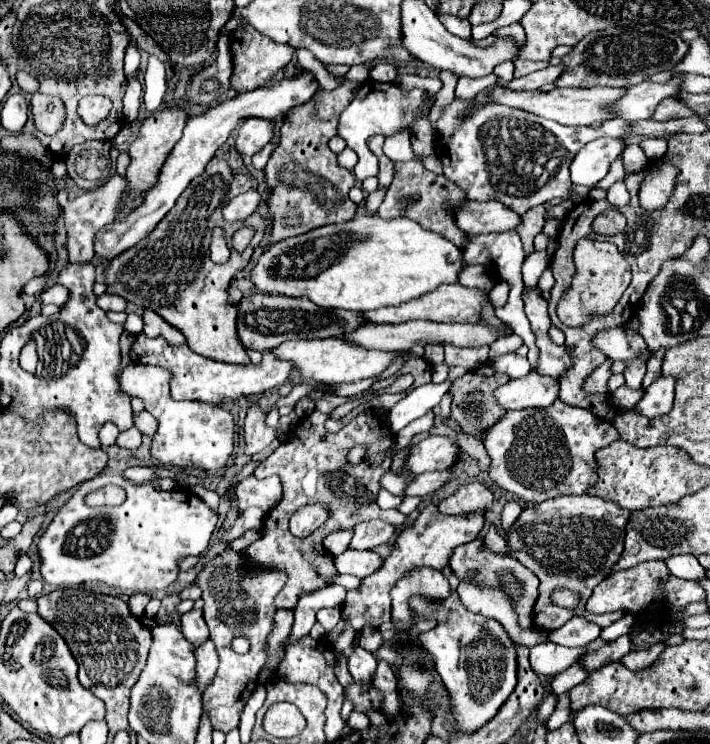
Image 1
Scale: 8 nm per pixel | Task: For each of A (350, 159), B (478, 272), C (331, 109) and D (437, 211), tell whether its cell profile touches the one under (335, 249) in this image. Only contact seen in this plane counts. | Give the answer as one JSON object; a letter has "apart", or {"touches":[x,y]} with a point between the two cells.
{"A":"apart","B":{"touches":[460,273]},"C":{"touches":[316,228]},"D":{"touches":[423,227]}}

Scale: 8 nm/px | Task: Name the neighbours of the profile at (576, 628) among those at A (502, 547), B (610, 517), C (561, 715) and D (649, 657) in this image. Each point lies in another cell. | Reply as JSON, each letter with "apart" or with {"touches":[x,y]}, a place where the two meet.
{"A":"apart","B":{"touches":[580,616]},"C":"apart","D":"apart"}

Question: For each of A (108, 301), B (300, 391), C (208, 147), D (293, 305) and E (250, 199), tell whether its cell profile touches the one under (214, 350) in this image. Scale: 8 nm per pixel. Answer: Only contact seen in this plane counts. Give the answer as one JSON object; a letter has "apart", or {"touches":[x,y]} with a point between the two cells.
{"A":{"touches":[118,296]},"B":"apart","C":{"touches":[167,212]},"D":{"touches":[236,329]},"E":{"touches":[228,202]}}

